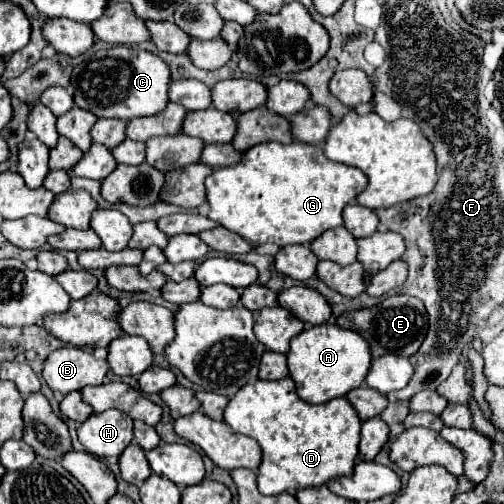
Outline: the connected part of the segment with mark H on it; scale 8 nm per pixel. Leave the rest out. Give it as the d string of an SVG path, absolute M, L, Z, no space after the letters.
M116 409L94 413L78 427L78 439L84 449L96 457L120 457L134 439L132 419L128 419L124 411Z

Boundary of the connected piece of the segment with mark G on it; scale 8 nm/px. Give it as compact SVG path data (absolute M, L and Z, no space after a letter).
M268 141L246 151L238 165L216 169L210 177L206 177L206 195L210 203L208 217L254 245L276 243L284 247L294 243L312 243L324 231L340 227L344 223L342 209L350 201L354 201L360 191L364 191L366 183L368 177L360 169L332 163L324 155L322 145L310 145L302 141L294 141L292 145L280 145L276 141Z

